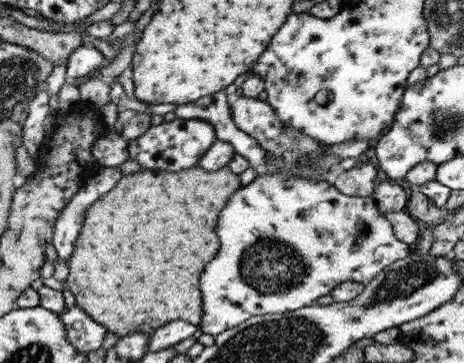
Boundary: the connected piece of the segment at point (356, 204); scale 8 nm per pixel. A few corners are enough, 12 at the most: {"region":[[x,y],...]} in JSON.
{"region":[[261,173],[218,219],[202,333],[409,257],[372,195]]}

